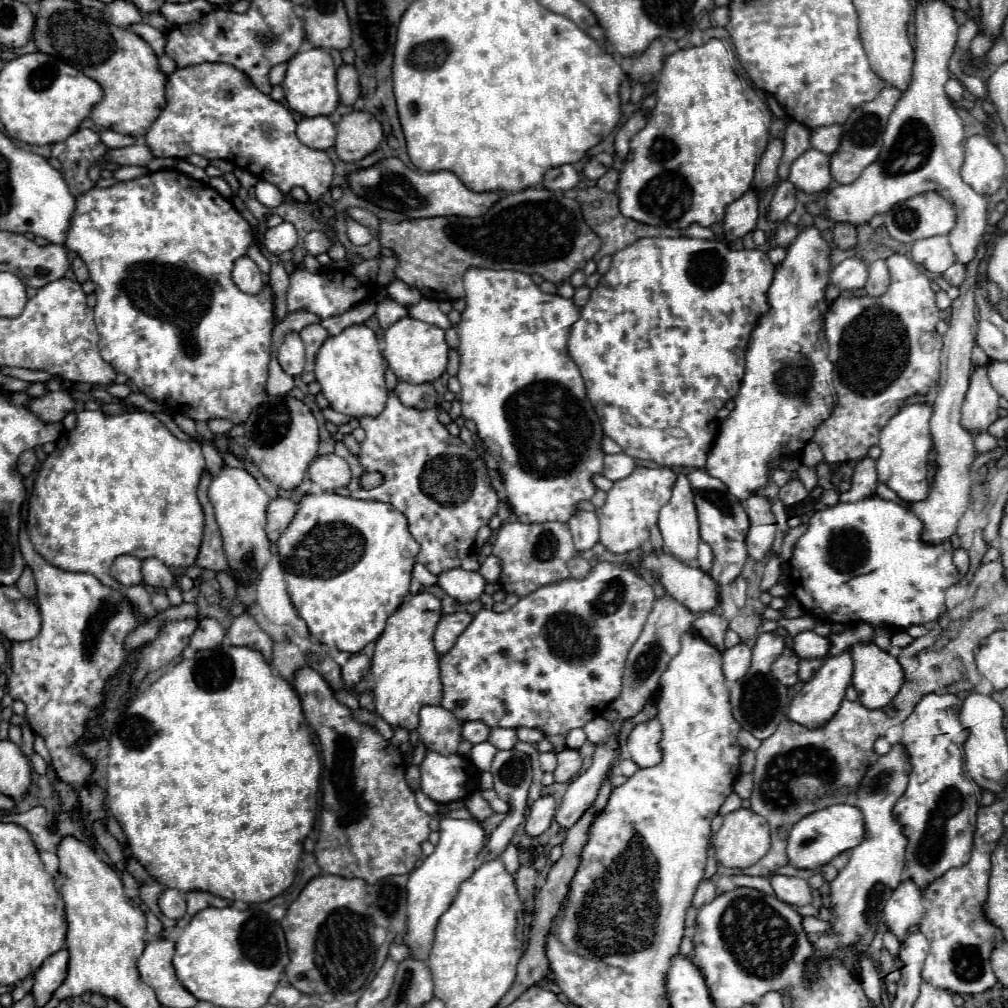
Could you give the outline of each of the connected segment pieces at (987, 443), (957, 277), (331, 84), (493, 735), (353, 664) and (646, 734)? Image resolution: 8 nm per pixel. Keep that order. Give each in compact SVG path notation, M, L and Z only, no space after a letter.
M978 433L976 439L974 439L974 447L976 447L976 453L988 453L992 449L998 447L998 439L992 437L990 433Z
M954 263L950 269L946 269L946 271L942 273L942 277L944 277L950 285L954 285L954 287L958 287L958 285L964 281L964 275L966 275L966 267L964 267L962 263Z
M310 49L294 55L288 61L288 71L282 81L282 89L286 95L286 103L292 111L304 117L330 115L338 107L338 91L336 91L336 67L326 49Z
M494 727L490 729L490 737L488 741L496 747L496 749L512 749L518 741L516 737L516 729L504 729L504 727Z
M362 653L350 655L348 663L342 667L342 681L346 685L346 689L352 689L370 669L370 659Z
M650 719L646 723L636 725L626 739L626 749L632 761L638 767L654 767L656 763L660 763L662 759L660 739L662 739L662 727L658 719Z

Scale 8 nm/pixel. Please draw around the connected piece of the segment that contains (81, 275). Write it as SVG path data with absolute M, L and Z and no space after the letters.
M76 257L72 261L72 271L74 271L78 283L86 283L88 281L88 269L86 269L86 265L84 265L84 261L80 257Z

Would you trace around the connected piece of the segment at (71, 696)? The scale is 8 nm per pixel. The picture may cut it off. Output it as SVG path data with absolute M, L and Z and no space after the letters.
M22 523L22 527L20 527L20 551L22 551L26 565L32 569L32 573L36 577L36 587L38 587L36 605L42 615L42 629L30 641L12 643L12 675L8 677L6 689L12 699L20 699L26 705L26 719L32 725L34 733L44 737L58 777L66 783L84 785L88 781L88 775L92 775L94 765L88 763L88 759L80 759L80 755L76 755L74 749L68 749L68 747L82 739L88 717L92 717L96 713L96 707L102 701L104 681L110 675L114 675L118 671L118 667L124 663L124 657L126 657L126 651L122 647L124 637L136 625L140 625L140 621L132 613L130 603L118 591L104 587L94 575L72 573L72 571L64 571L56 565L50 565L34 549L26 523Z

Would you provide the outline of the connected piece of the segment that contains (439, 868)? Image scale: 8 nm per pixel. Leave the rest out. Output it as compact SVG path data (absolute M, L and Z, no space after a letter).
M446 816L439 822L439 841L434 853L426 857L422 865L410 873L410 879L406 885L408 933L404 937L404 943L408 945L412 957L416 959L428 957L428 947L432 945L436 923L440 915L450 907L460 883L464 883L476 871L476 857L484 847L484 841L486 841L486 833L484 833L482 821L478 821L476 817L449 819Z

